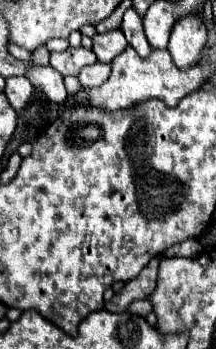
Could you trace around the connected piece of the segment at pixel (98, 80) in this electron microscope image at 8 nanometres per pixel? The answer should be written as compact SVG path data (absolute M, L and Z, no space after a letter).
M94 63L94 65L88 65L80 71L78 79L80 79L80 85L82 87L100 87L110 75L110 65L106 63Z

